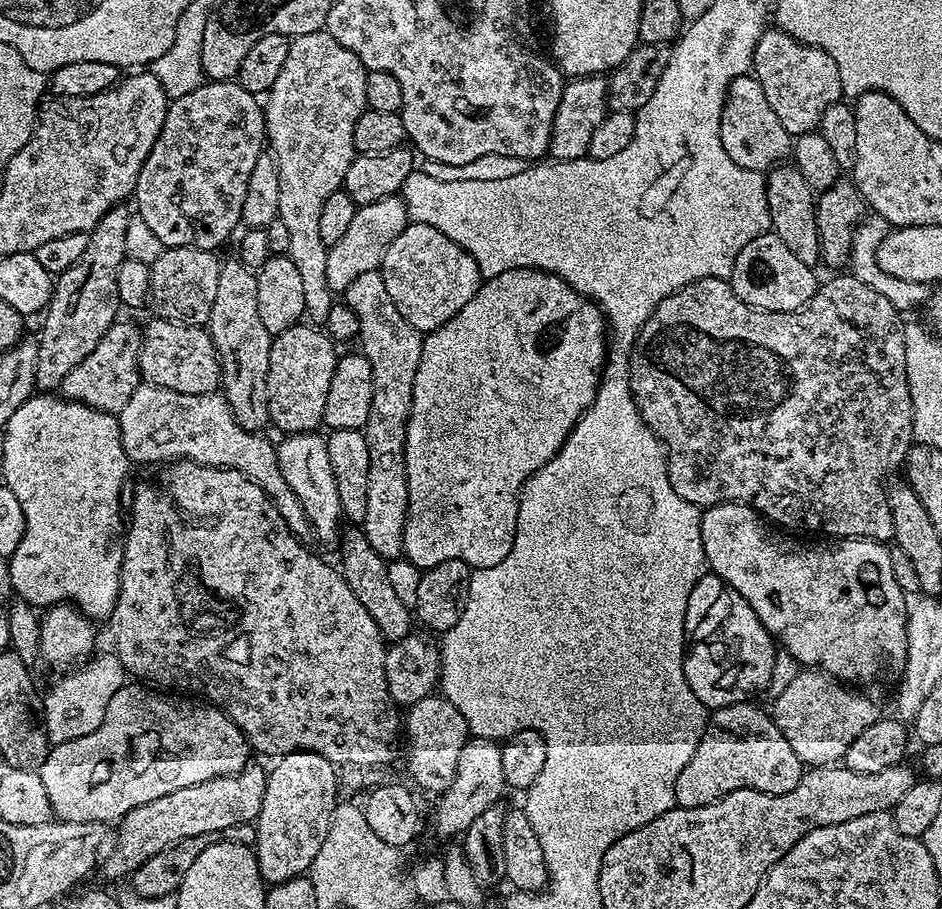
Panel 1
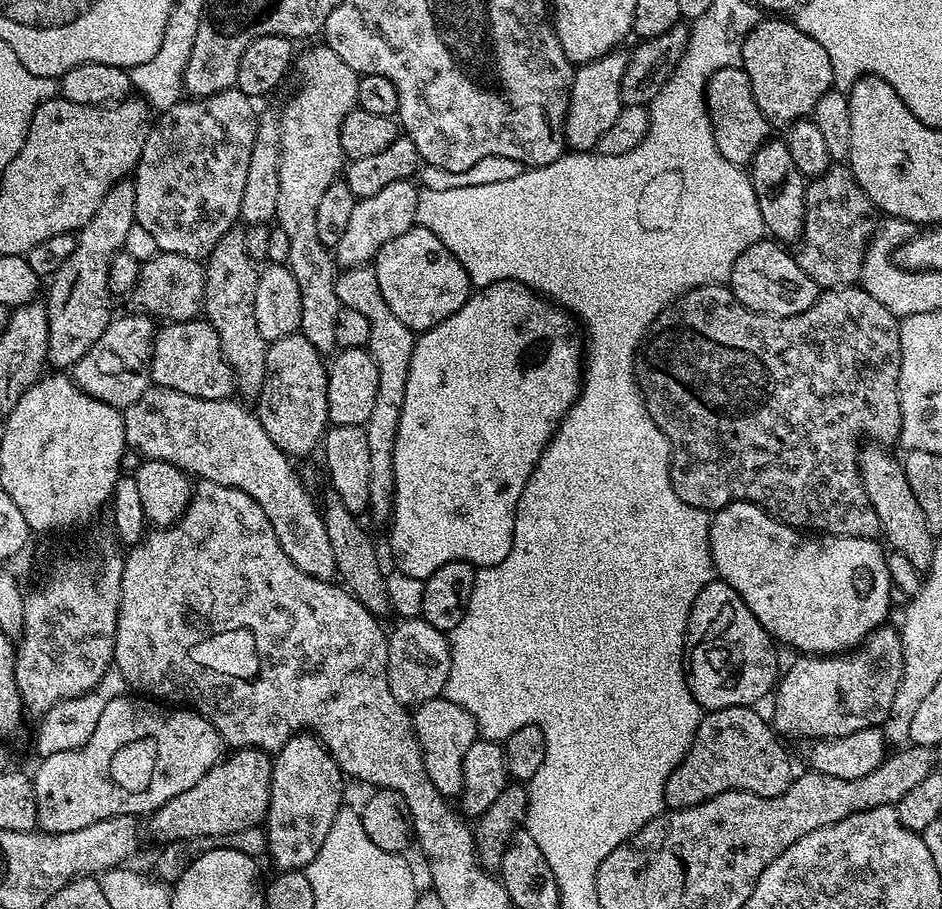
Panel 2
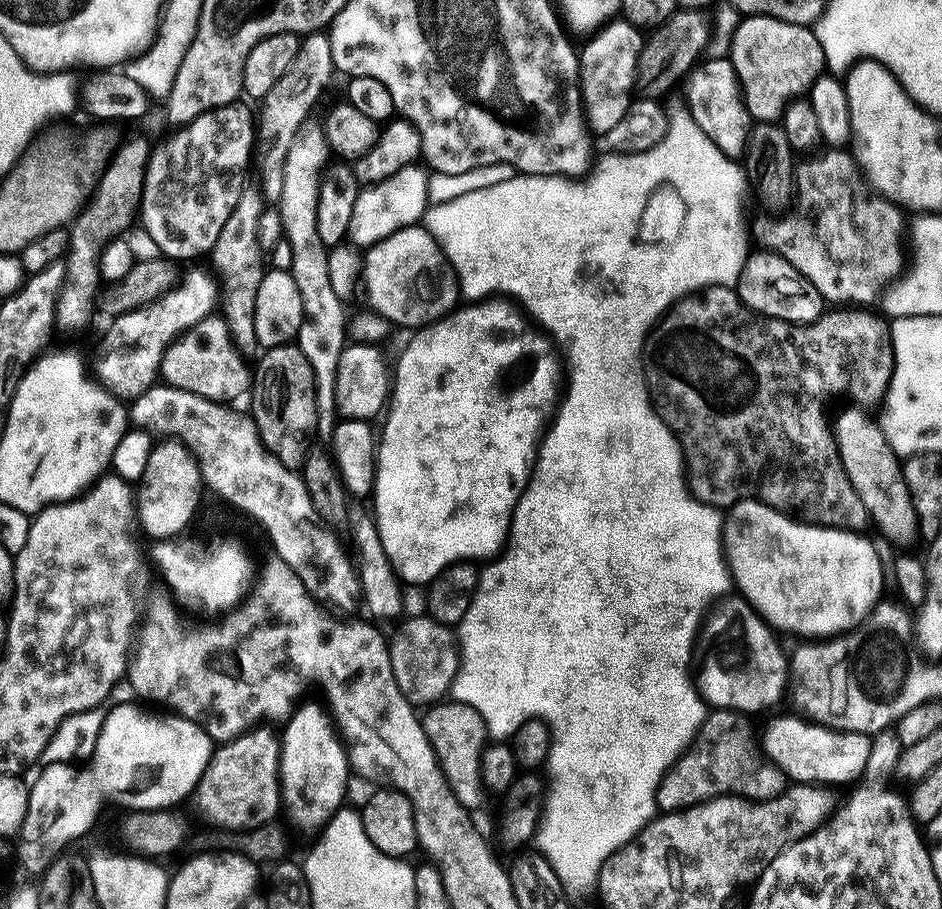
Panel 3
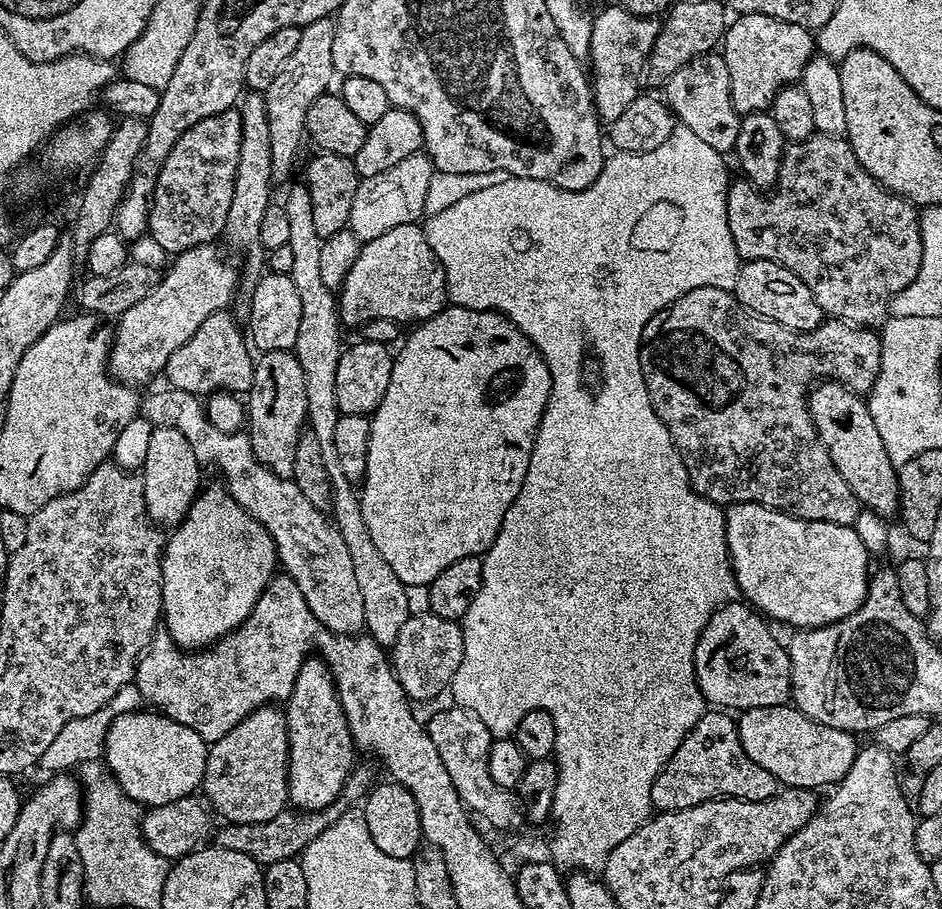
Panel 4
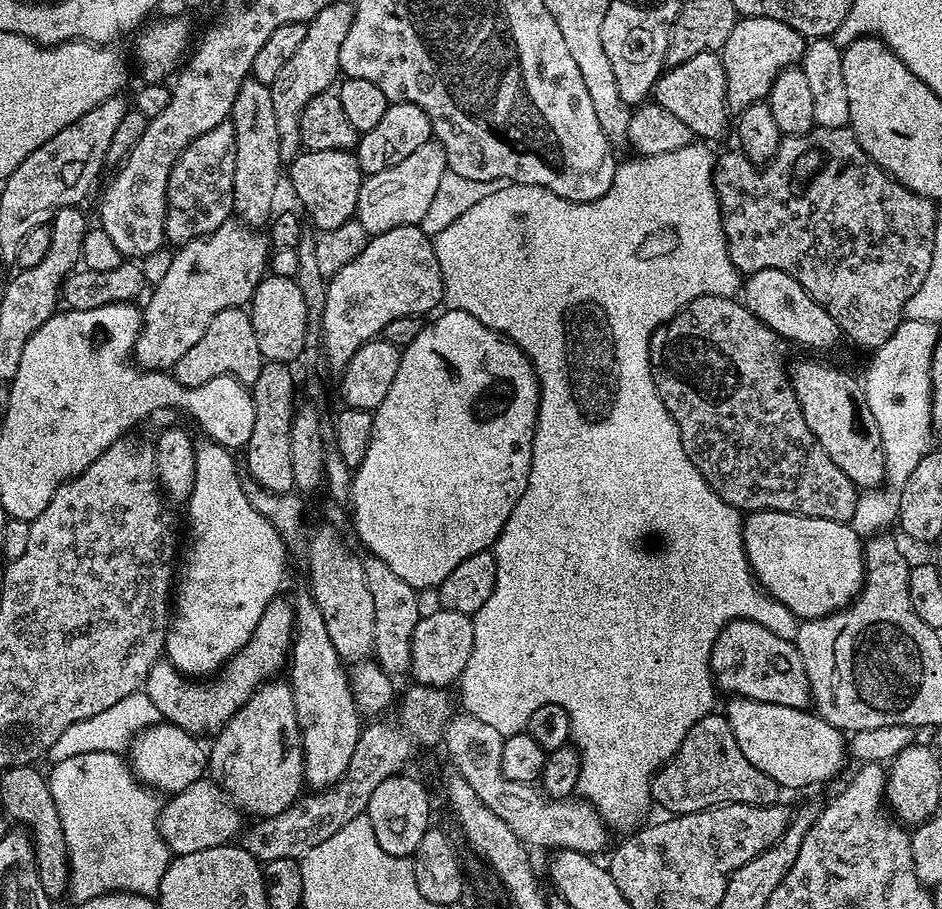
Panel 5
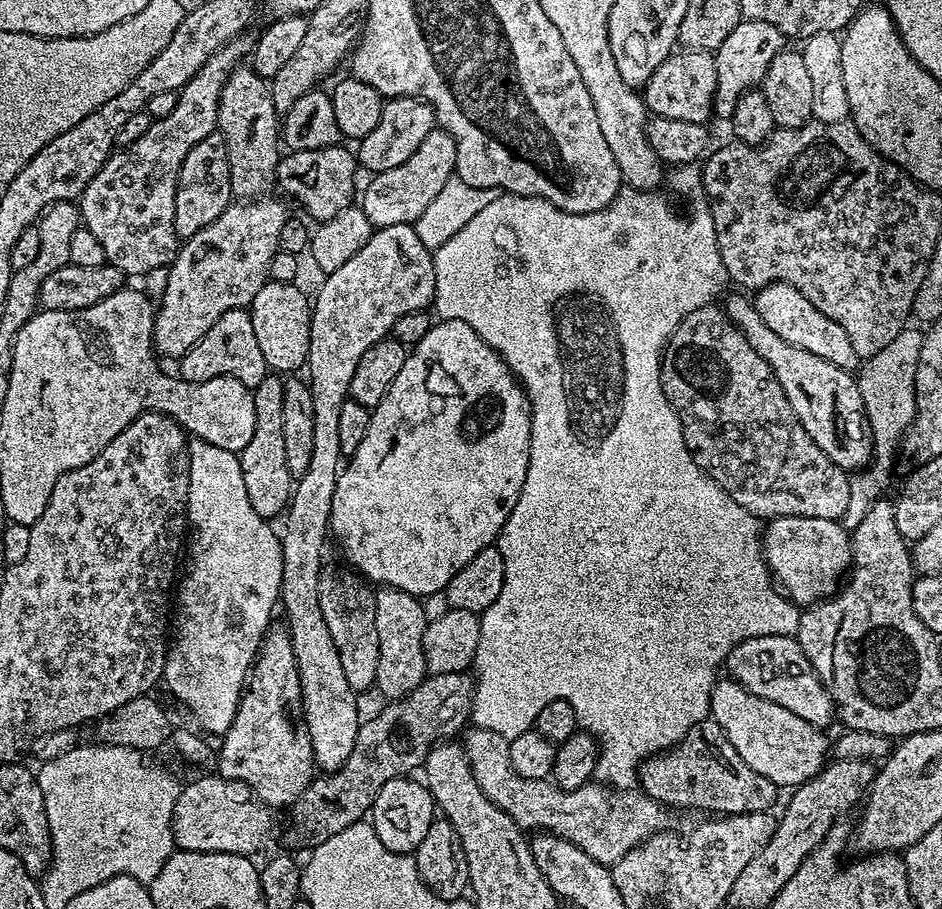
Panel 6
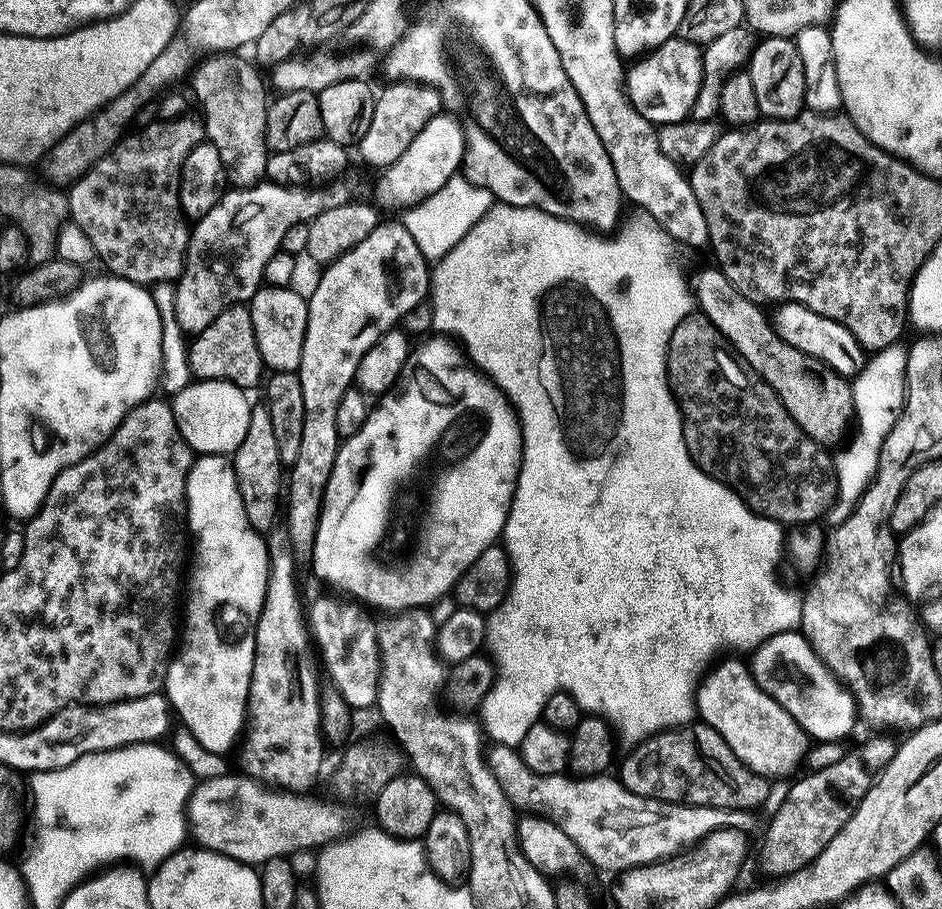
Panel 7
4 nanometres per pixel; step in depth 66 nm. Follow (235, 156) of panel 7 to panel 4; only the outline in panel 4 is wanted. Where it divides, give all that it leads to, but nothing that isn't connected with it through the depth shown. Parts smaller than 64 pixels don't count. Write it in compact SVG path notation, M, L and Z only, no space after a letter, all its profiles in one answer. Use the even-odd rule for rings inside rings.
M245 95L239 101L238 111L242 118L242 150L240 151L238 170L236 171L234 202L230 202L230 214L226 218L222 240L223 243L228 243L230 247L237 248L240 252L248 252L244 256L244 272L242 268L242 275L238 280L239 295L234 300L235 315L240 318L246 318L250 314L249 298L254 294L256 283L258 283L266 268L266 253L260 246L260 231L262 230L262 218L266 214L269 204L273 203L274 200L274 196L272 196L274 185L272 182L272 171L270 170L270 126L266 122L266 106L264 105L263 95Z

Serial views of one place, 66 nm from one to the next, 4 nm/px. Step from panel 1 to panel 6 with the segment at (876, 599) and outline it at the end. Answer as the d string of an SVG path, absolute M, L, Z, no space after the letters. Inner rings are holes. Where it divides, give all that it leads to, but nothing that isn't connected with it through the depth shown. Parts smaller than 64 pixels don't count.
M780 516L767 521L762 547L769 573L797 606L811 606L836 595L852 562L850 532L839 520Z

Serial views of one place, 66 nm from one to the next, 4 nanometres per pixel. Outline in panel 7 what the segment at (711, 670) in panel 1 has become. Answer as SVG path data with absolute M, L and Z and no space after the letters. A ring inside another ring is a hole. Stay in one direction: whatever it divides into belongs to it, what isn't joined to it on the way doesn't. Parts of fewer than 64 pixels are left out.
M799 630L783 632L756 647L750 656L750 671L752 681L770 694L813 741L844 740L858 724L855 701L847 688L821 662Z

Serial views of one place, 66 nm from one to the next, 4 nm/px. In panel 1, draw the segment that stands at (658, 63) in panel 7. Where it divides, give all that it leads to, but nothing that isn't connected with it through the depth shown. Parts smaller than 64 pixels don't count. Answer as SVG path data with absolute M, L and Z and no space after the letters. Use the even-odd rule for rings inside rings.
M745 74L728 83L724 108L720 111L720 142L730 162L749 172L763 173L789 159L793 139L778 122L778 114L770 110L770 102L766 102L766 94L762 94L755 76Z

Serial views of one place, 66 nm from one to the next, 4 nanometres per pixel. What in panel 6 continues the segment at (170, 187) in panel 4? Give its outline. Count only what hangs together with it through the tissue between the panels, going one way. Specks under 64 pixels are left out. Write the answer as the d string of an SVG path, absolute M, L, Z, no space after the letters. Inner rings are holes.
M217 130L202 138L202 142L198 142L198 146L186 154L186 162L182 162L174 194L174 230L177 237L187 238L198 234L198 230L206 230L206 226L210 226L218 214L226 211L233 200L230 158L224 136Z

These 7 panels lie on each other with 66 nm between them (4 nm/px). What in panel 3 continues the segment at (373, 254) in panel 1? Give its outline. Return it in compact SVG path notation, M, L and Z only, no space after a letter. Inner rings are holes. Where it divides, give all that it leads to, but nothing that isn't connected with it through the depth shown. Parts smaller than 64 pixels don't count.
M411 164L382 182L361 187L358 202L354 202L354 215L350 218L348 240L357 249L367 250L398 230L419 225L429 206L428 178L429 173L423 167Z

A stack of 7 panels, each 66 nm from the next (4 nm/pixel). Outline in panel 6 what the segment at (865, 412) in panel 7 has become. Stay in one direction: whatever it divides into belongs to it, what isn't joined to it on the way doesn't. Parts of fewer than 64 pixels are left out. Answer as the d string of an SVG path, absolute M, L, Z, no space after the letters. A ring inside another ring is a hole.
M905 327L904 331L898 334L898 338L894 338L894 342L890 342L890 346L886 346L886 350L882 350L878 354L871 356L863 365L864 369L861 367L858 372L862 402L868 415L868 424L872 428L872 443L875 445L875 448L874 463L871 465L871 468L873 467L872 476L860 476L864 474L856 474L851 477L850 506L844 515L844 520L849 529L856 528L858 522L862 522L862 518L866 518L866 514L872 508L873 504L881 499L882 492L880 492L880 488L884 488L888 484L888 475L892 472L892 459L896 456L896 448L898 452L904 433L907 432L912 424L912 419L916 417L916 363L924 345L924 336L918 329L912 327Z

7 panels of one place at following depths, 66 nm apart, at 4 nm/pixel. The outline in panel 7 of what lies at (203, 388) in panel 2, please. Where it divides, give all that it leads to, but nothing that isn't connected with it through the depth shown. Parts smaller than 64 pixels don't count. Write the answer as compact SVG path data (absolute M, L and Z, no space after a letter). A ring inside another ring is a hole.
M231 304L224 308L206 330L195 333L196 340L187 345L188 370L196 380L229 380L239 388L252 390L252 387L265 375L266 369L258 342L254 338L254 322L250 318L250 307L244 304Z

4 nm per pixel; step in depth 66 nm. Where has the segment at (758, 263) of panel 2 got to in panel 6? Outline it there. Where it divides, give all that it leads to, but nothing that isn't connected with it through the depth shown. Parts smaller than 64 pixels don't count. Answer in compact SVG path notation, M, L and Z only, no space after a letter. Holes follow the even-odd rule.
M774 282L765 288L755 289L754 303L758 318L762 318L762 322L766 322L766 326L770 326L770 330L774 330L782 342L790 342L790 346L802 346L802 350L810 350L810 354L818 354L818 358L826 358L826 362L834 362L834 366L839 368L852 370L857 367L858 358L846 330L842 330L838 322L826 318L826 314L814 307L801 292L794 290L794 286L786 282Z

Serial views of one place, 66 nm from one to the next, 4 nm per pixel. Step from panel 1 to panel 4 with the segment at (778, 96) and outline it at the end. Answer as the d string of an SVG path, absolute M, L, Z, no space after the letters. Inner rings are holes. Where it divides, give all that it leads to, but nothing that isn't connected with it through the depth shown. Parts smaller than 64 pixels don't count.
M740 14L735 19L722 41L726 70L730 70L732 105L741 114L763 112L771 109L778 93L803 77L814 57L814 36L807 28L766 14Z

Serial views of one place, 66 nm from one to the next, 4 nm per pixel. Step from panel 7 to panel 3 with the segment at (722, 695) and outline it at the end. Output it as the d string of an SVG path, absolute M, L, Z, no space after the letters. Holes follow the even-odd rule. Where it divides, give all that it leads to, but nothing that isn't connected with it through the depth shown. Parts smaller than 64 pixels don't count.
M797 715L780 716L772 720L762 732L762 747L768 759L773 760L783 770L789 781L798 784L818 784L837 786L848 784L869 771L868 759L874 743L871 735L862 732L838 732L825 728Z

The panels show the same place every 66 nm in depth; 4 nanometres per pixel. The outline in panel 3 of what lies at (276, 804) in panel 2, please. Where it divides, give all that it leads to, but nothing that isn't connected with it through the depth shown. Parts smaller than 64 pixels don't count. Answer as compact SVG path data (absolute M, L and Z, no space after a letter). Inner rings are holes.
M307 702L301 703L297 707L296 711L292 713L290 719L283 725L284 736L279 737L280 742L280 802L282 805L283 815L288 815L288 820L296 828L301 828L304 832L312 832L311 834L319 833L320 829L328 823L328 819L336 813L337 810L345 803L344 800L344 791L348 788L348 776L350 777L350 765L348 762L348 753L335 729L333 727L332 718L325 712L325 709L321 707L319 703L316 704L307 704Z

